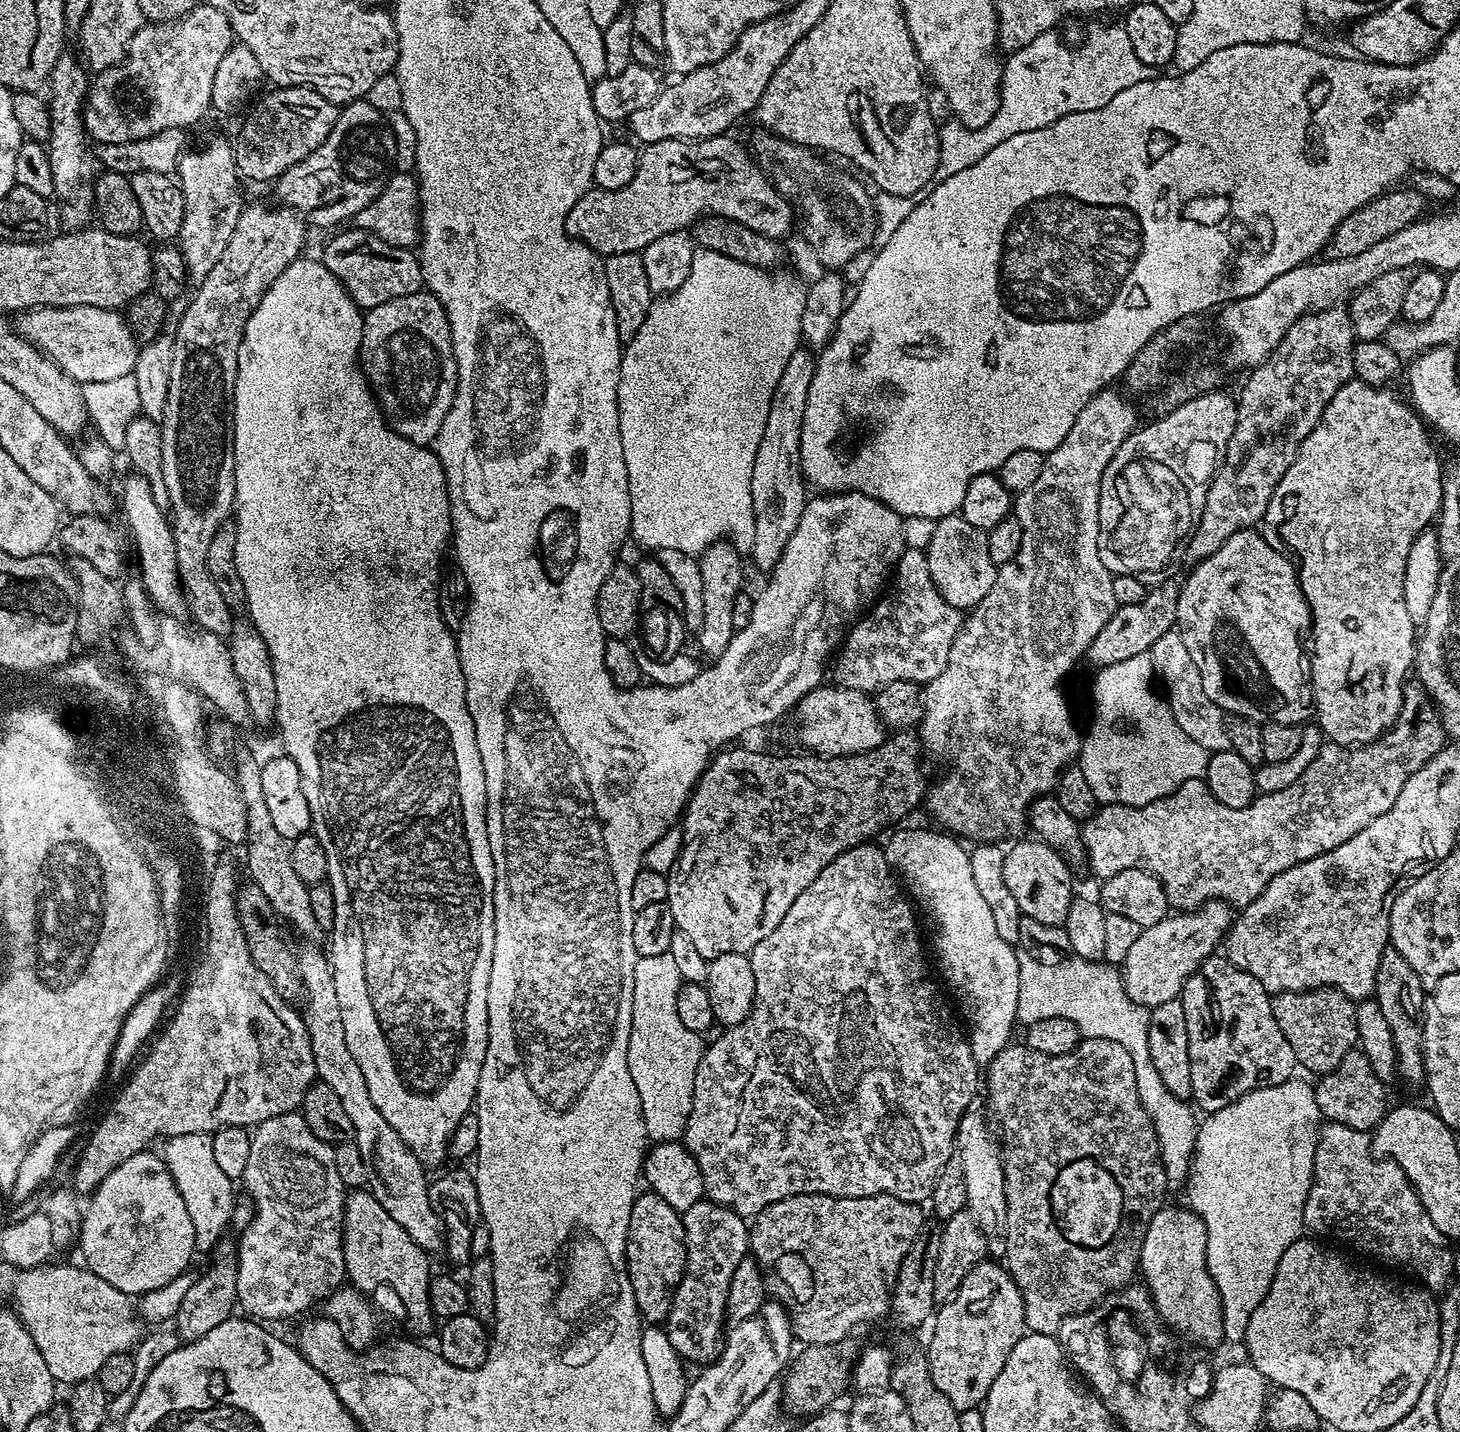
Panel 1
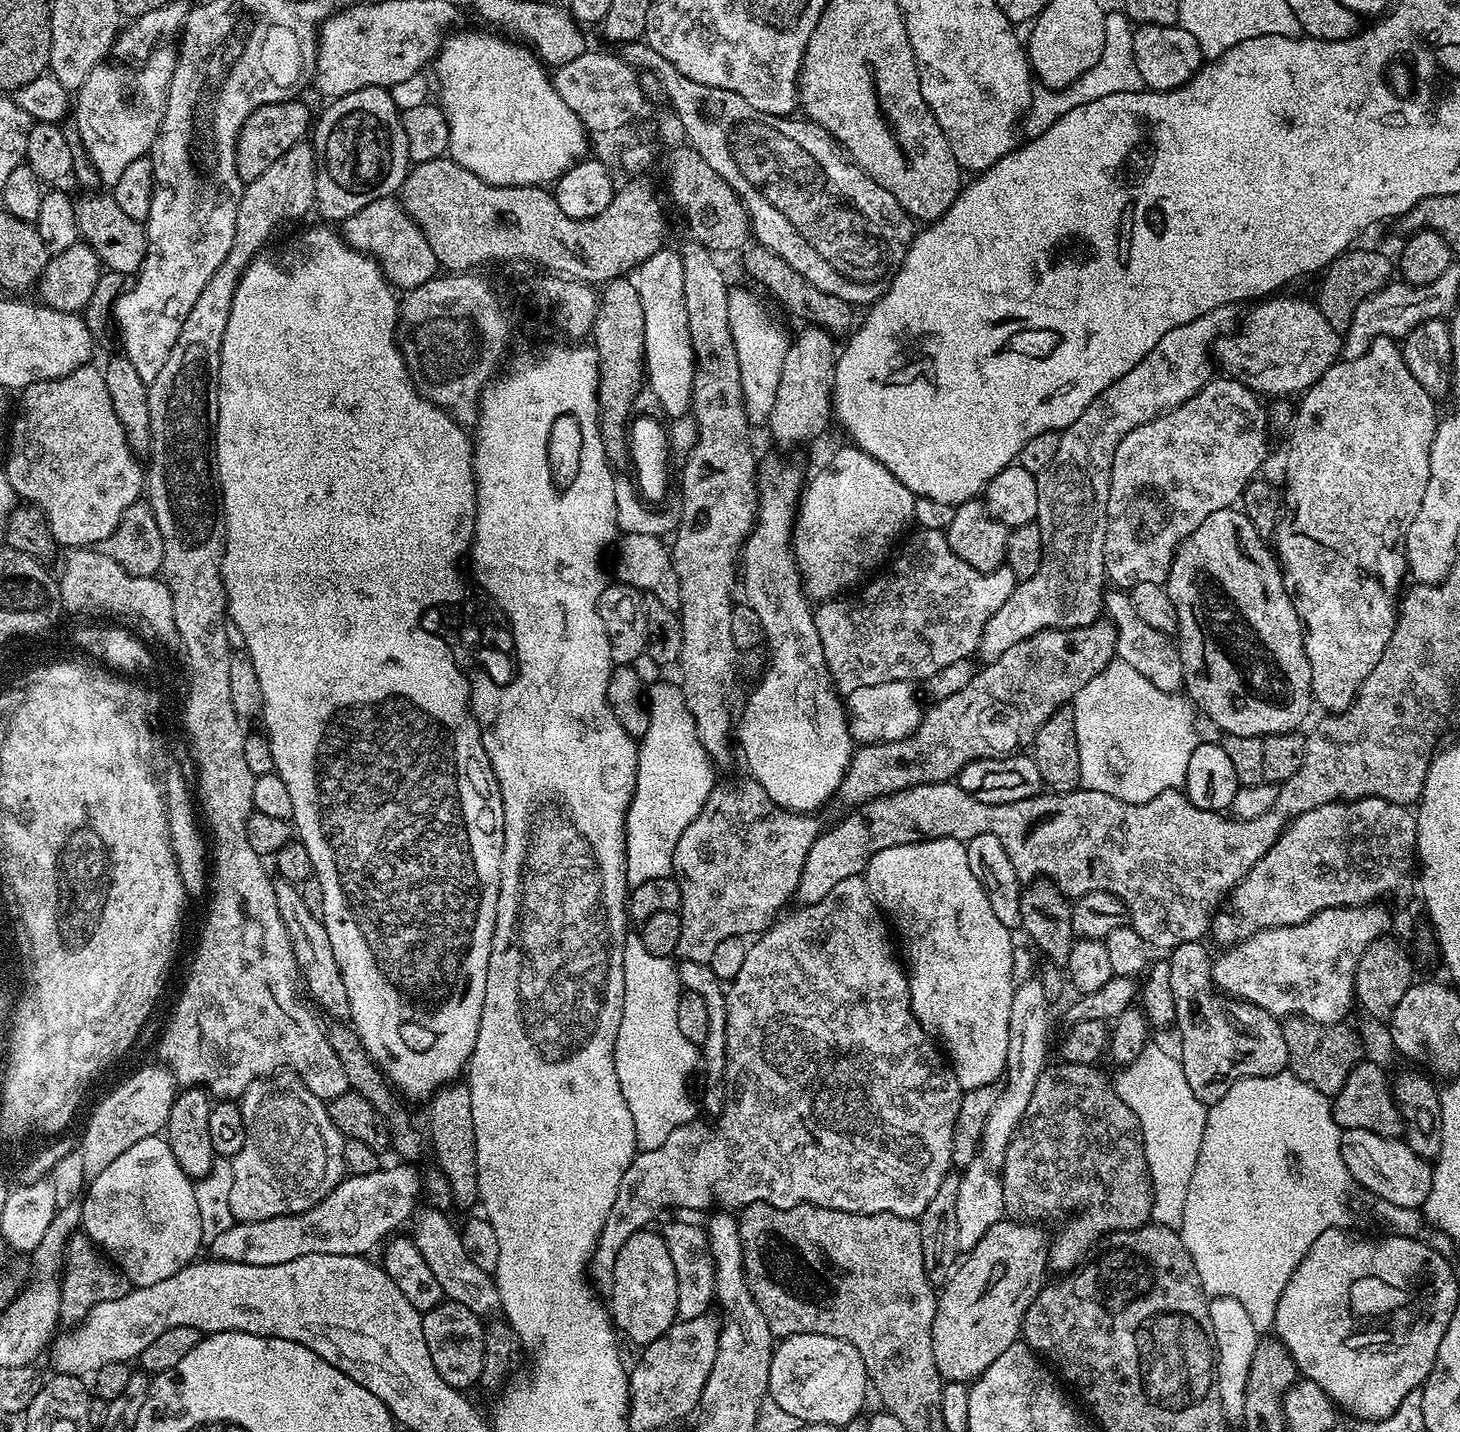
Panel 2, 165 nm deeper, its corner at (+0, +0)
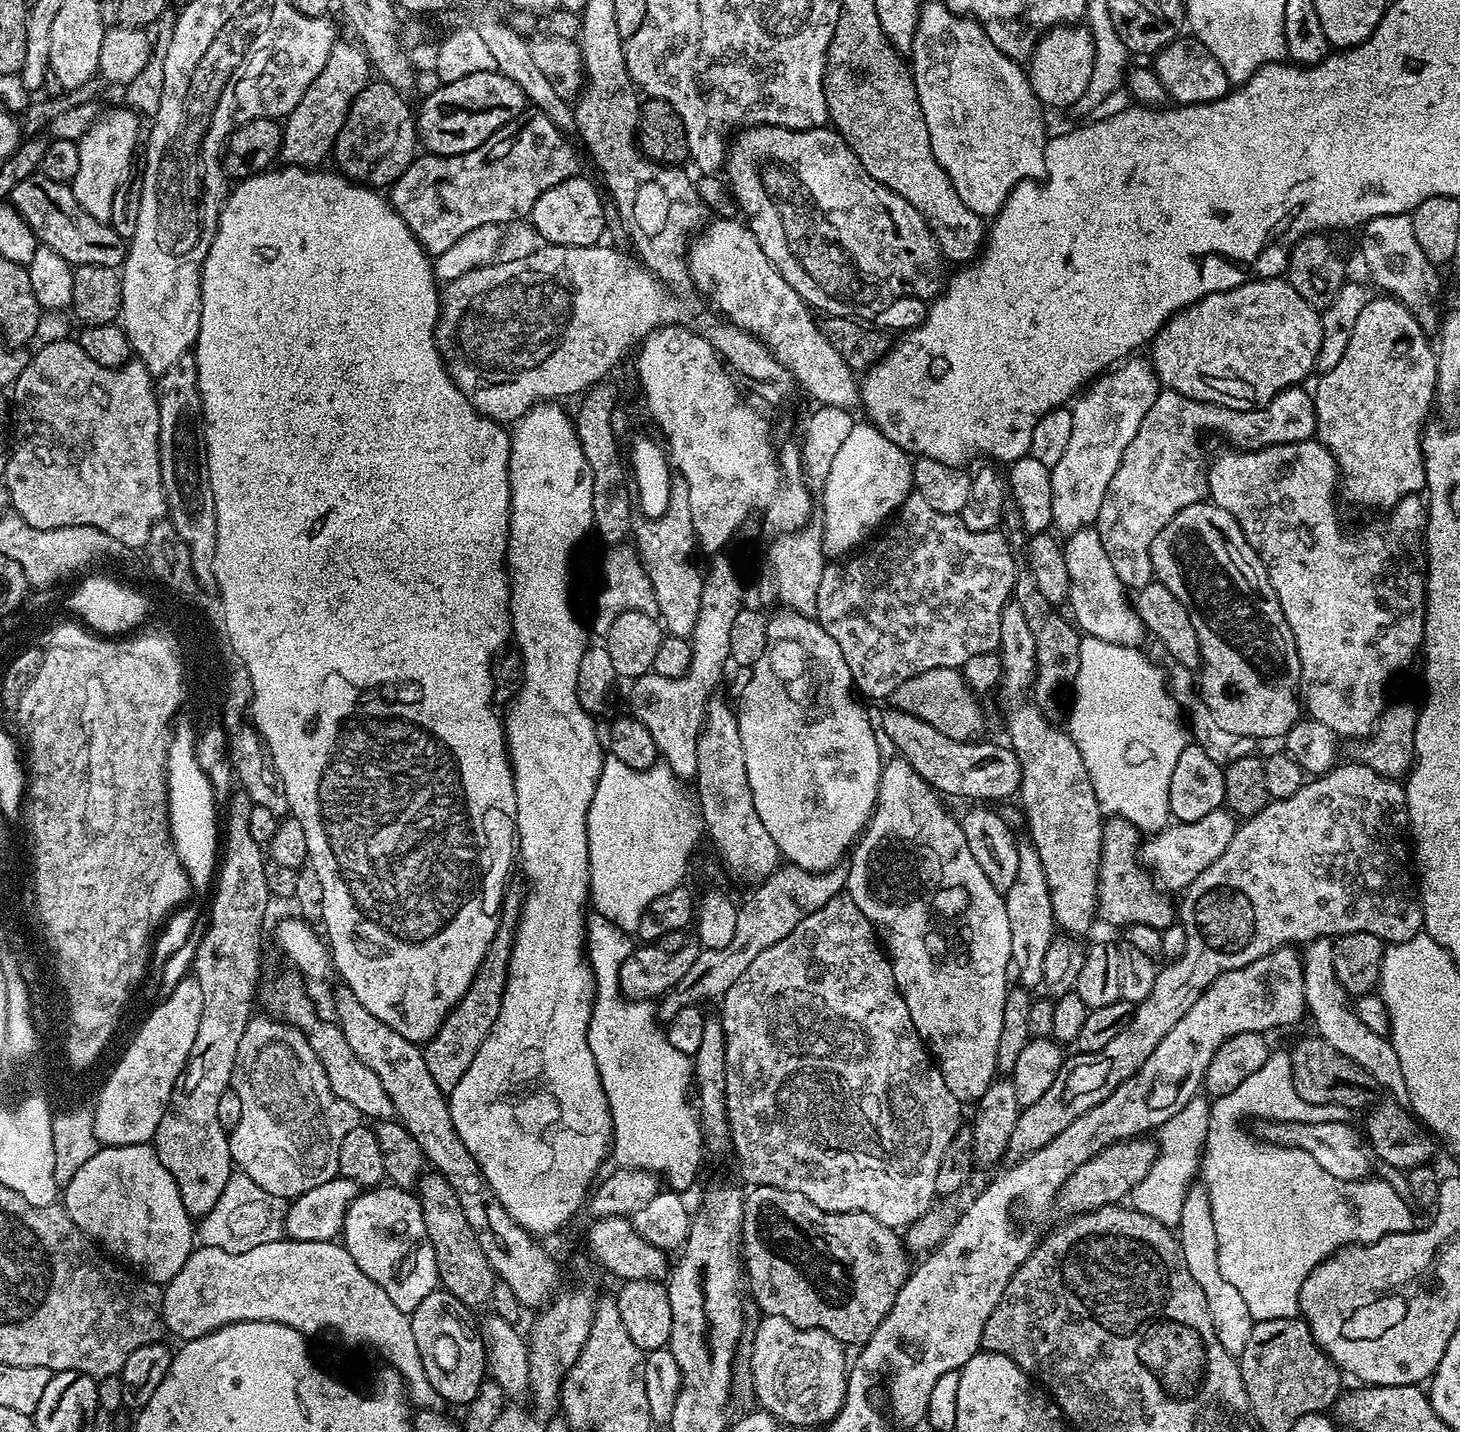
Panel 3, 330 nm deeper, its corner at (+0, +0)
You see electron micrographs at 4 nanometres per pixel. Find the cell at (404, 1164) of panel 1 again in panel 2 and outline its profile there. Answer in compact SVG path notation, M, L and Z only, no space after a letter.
M431 1206L422 1208L415 1213L416 1225L412 1228L411 1239L416 1249L422 1254L422 1258L426 1258L426 1266L430 1266L434 1278L438 1278L438 1286L442 1286L445 1297L466 1306L466 1310L470 1310L481 1318L499 1313L501 1311L500 1295L493 1273L482 1270L471 1262L465 1247L462 1246L461 1229L456 1224L452 1225L447 1211Z

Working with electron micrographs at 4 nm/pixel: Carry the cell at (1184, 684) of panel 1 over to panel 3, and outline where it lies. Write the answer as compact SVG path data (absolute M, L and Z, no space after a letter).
M1095 526L1080 528L1077 532L1071 533L1063 541L1064 557L1066 558L1066 570L1070 574L1070 586L1068 587L1067 607L1072 607L1071 619L1076 628L1084 636L1102 638L1102 642L1114 642L1118 646L1127 648L1140 648L1143 645L1146 629L1140 616L1137 614L1133 601L1126 591L1123 580L1118 578L1118 573L1114 571L1114 565L1110 563L1110 557L1106 554L1106 546L1102 546L1102 538L1098 534Z

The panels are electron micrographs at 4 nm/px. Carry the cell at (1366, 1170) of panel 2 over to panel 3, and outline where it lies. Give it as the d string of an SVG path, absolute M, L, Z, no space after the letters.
M1266 1120L1259 1127L1259 1139L1263 1140L1265 1144L1276 1144L1280 1148L1297 1148L1303 1152L1309 1152L1314 1158L1314 1162L1318 1162L1318 1166L1322 1170L1326 1170L1326 1174L1334 1174L1334 1178L1363 1180L1369 1175L1368 1160L1370 1161L1370 1156L1362 1143L1361 1133L1359 1136L1344 1120L1318 1123L1308 1120L1302 1122Z

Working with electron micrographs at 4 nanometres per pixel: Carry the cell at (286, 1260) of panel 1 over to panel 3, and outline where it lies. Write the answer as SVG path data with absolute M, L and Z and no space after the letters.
M271 1014L263 1015L253 1015L246 1026L246 1034L242 1034L242 1042L238 1042L238 1058L234 1058L230 1088L242 1102L242 1119L228 1132L228 1145L232 1163L239 1171L258 1182L266 1194L291 1202L314 1186L339 1177L338 1149L342 1146L342 1138L357 1128L362 1117L350 1102L334 1094L330 1078L326 1078L326 1070L322 1070L322 1062L318 1062L304 1033Z

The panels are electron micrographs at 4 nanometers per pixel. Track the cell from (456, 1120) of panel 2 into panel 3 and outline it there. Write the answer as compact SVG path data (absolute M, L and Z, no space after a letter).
M509 887L504 893L500 905L500 925L496 928L494 938L490 938L490 946L478 966L476 976L470 982L466 994L452 1009L442 1026L432 1039L423 1045L426 1070L430 1070L430 1078L447 1094L462 1082L462 1074L470 1070L470 1062L474 1062L474 1054L478 1054L478 1046L486 1042L494 1022L498 1018L498 1010L502 1006L502 994L508 981L508 963L512 953L512 943L516 937L516 923L520 920L520 910L524 906L525 893L516 888Z

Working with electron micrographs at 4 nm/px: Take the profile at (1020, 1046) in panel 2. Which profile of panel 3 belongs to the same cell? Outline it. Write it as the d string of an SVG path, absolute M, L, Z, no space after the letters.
M1024 838L1016 845L1018 850L1018 875L1014 877L1014 886L1003 893L1006 906L1006 918L1010 918L1010 950L1012 951L1011 967L1018 979L1019 987L1036 990L1043 985L1042 968L1045 965L1046 950L1050 950L1050 942L1057 935L1058 929L1054 910L1050 902L1050 890L1046 882L1046 874L1042 870L1042 858L1038 858L1038 850L1031 839Z

